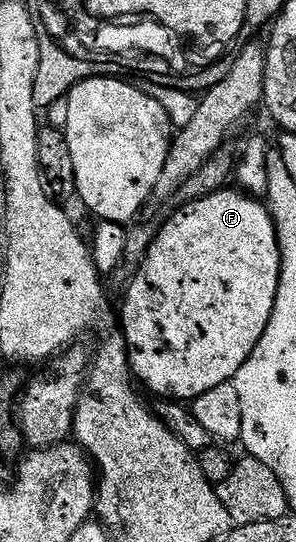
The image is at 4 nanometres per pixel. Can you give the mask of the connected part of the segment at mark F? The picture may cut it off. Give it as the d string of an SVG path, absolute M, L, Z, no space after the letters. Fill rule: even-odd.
M234 187L217 189L215 193L209 193L206 197L201 197L195 201L187 201L179 204L179 206L178 213L172 214L171 217L163 223L162 229L160 225L160 228L155 232L154 241L150 244L150 249L147 251L145 259L143 259L142 264L139 265L137 269L133 270L131 277L134 278L131 279L130 286L126 289L126 302L122 305L122 326L120 326L120 332L122 336L126 338L126 347L130 355L130 367L133 376L137 378L139 382L142 380L143 383L158 396L158 399L173 399L179 403L192 403L200 395L204 395L204 391L212 391L212 387L220 387L220 383L233 381L236 374L240 371L240 367L244 367L248 355L252 355L252 351L256 351L256 343L260 343L260 335L264 335L264 327L268 327L268 319L272 319L272 311L276 303L276 289L278 287L278 276L280 275L280 247L276 239L276 227L274 226L274 220L272 219L269 208L267 208L257 196L251 195L245 191L239 191Z

